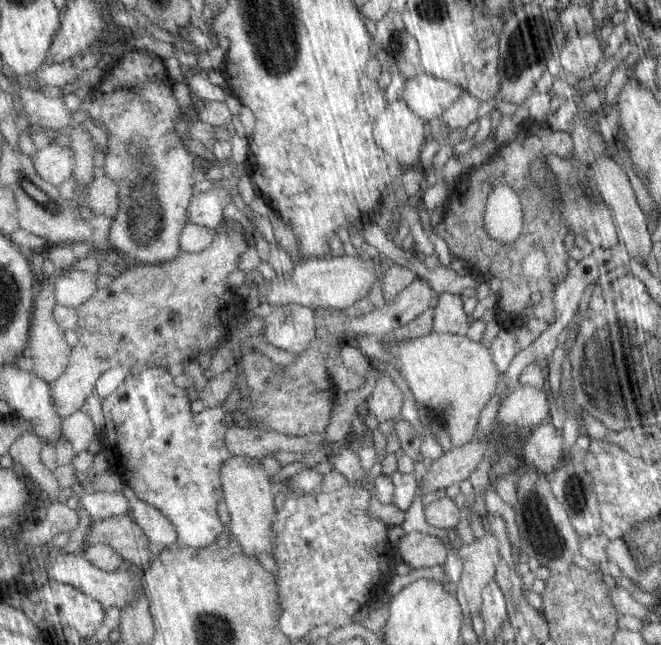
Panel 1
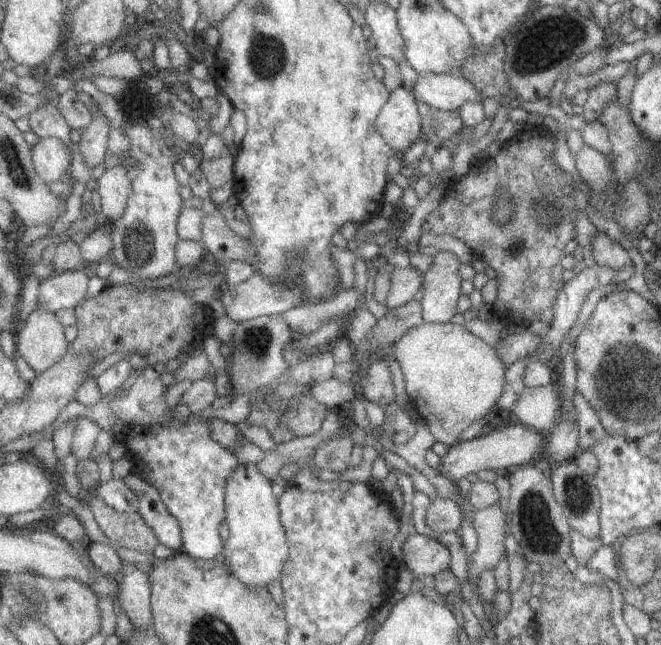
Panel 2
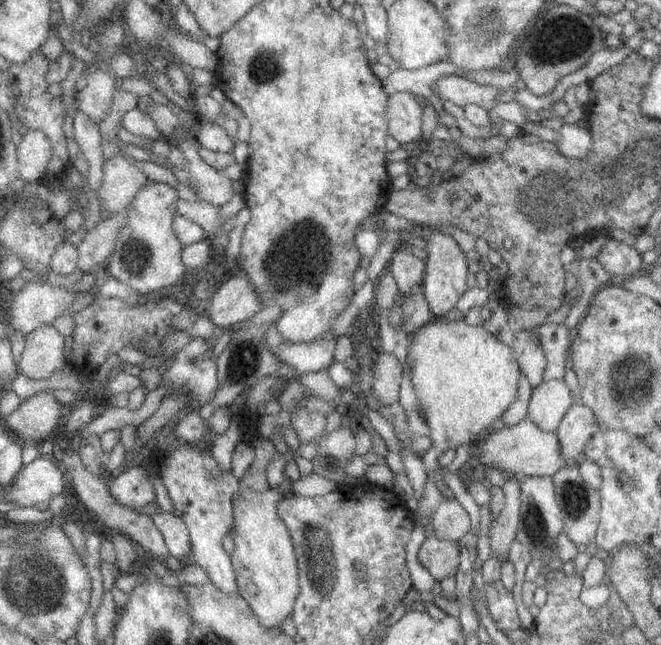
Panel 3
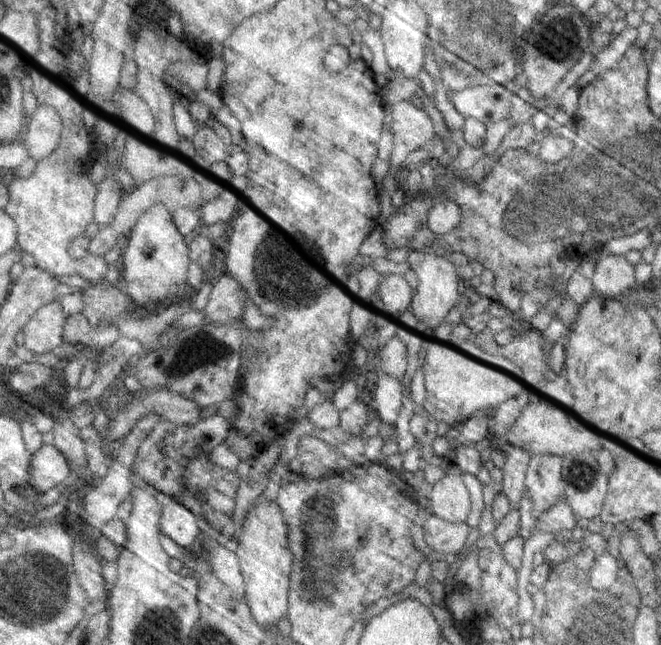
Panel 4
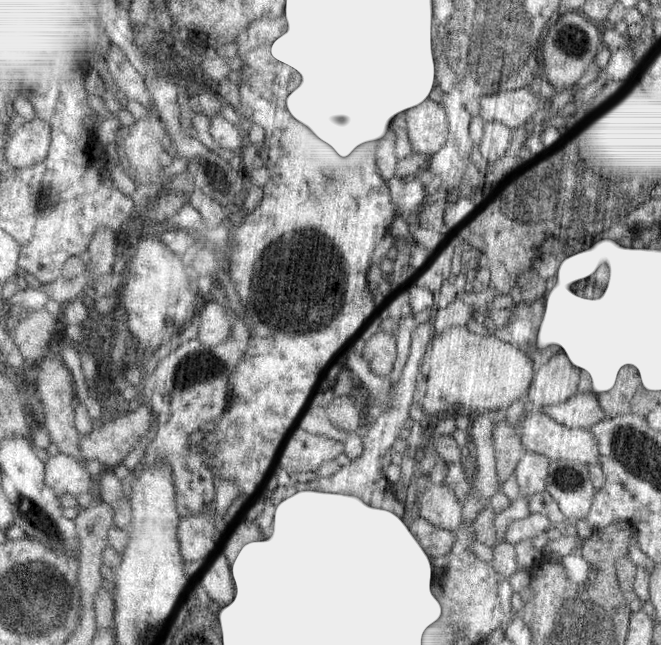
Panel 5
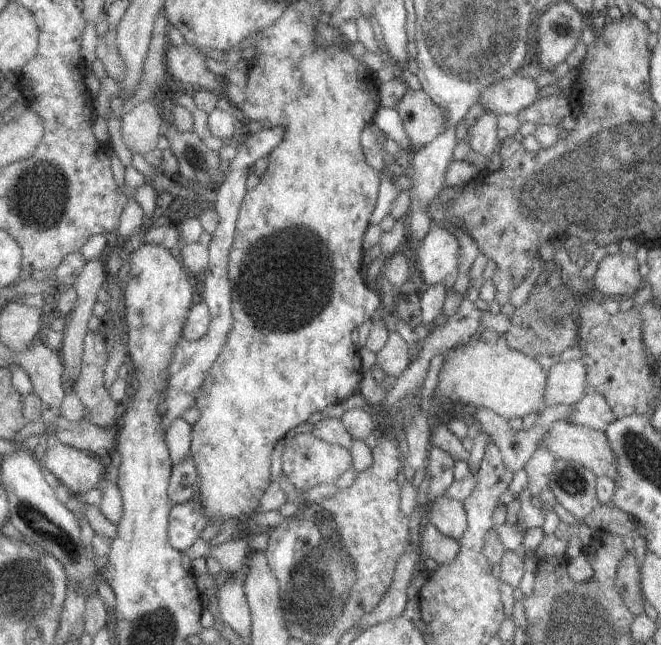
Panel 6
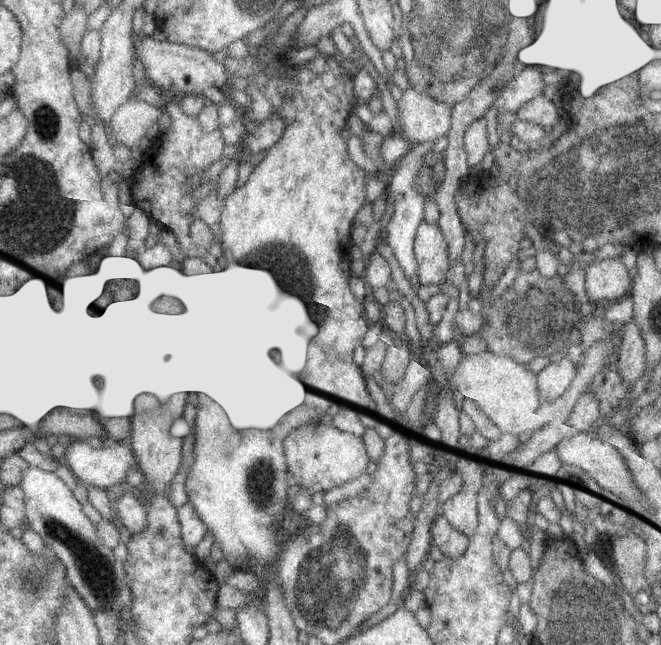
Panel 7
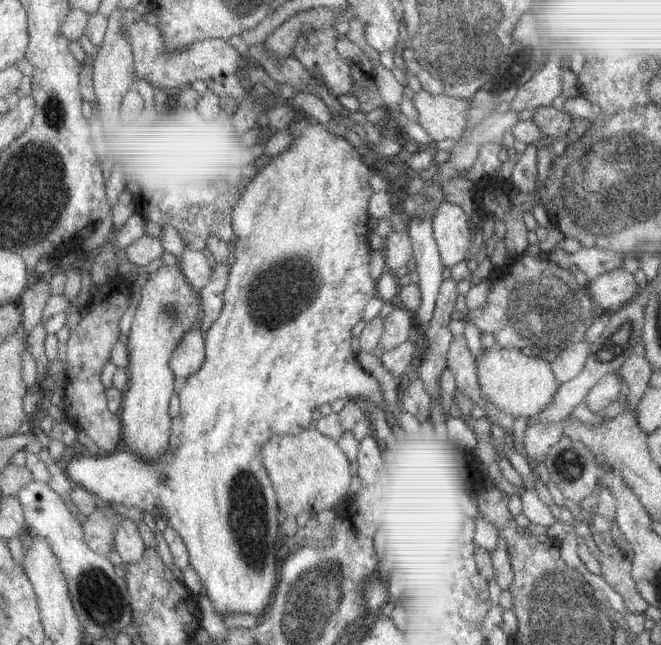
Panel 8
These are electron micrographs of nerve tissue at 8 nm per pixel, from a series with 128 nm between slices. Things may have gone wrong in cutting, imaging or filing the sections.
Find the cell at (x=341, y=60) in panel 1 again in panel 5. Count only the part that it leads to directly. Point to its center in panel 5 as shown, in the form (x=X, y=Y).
(x=299, y=263)

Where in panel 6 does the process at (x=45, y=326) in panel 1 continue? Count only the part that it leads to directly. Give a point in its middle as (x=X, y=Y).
(x=19, y=325)

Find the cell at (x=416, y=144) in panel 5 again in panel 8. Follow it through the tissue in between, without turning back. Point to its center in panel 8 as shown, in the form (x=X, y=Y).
(x=441, y=118)

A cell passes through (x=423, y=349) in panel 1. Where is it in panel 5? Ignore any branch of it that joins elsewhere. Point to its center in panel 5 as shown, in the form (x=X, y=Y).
(x=471, y=372)

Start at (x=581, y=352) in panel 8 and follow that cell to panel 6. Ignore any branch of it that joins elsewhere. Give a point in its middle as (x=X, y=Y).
(x=565, y=385)

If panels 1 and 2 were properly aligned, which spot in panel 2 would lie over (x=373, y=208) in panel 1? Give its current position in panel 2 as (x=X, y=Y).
(x=365, y=199)

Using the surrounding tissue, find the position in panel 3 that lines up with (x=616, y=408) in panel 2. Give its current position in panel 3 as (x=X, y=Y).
(x=617, y=409)

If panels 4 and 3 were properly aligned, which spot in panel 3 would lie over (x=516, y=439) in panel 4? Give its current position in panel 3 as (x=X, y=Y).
(x=514, y=457)

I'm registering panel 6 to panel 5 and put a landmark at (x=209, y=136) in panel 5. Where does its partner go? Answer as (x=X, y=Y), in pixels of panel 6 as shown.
(x=204, y=132)

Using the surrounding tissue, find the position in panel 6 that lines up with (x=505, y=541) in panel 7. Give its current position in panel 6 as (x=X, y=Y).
(x=494, y=546)

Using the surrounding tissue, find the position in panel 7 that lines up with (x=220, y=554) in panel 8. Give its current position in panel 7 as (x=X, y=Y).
(x=231, y=528)

